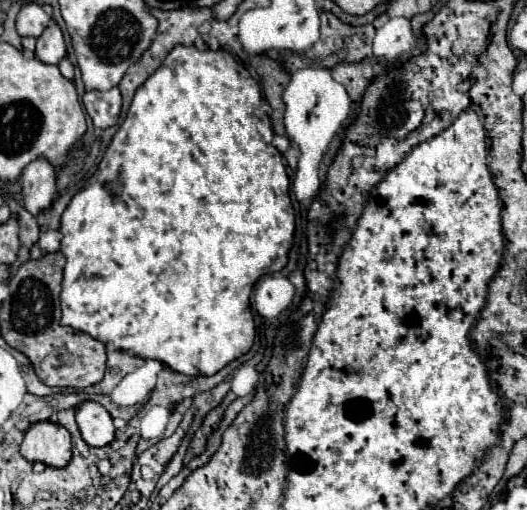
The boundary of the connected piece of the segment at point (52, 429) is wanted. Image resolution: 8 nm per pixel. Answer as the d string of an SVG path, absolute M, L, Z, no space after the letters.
M33 423L25 431L21 455L31 463L39 461L49 467L61 469L71 461L71 435L59 423Z

